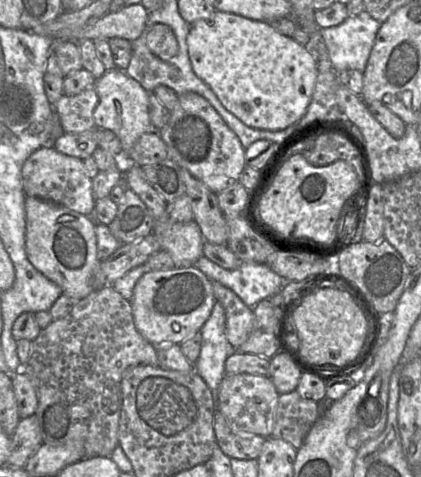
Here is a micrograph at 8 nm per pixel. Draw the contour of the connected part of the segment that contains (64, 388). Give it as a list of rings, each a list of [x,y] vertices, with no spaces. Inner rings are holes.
[[[111,285],[96,289],[85,298],[75,301],[71,310],[66,315],[52,320],[45,328],[41,329],[38,336],[31,341],[29,359],[22,365],[22,370],[19,370],[28,376],[37,393],[38,407],[35,415],[39,422],[42,443],[50,446],[61,446],[73,442],[82,442],[85,448],[86,458],[110,456],[118,445],[118,427],[122,404],[121,382],[123,375],[127,369],[141,364],[159,367],[156,348],[148,342],[135,327],[130,301],[124,299]]]

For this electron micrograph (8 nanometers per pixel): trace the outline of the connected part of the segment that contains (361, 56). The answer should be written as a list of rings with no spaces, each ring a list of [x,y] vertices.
[[[363,10],[337,26],[321,28],[331,63],[337,72],[347,69],[364,72],[381,24]]]

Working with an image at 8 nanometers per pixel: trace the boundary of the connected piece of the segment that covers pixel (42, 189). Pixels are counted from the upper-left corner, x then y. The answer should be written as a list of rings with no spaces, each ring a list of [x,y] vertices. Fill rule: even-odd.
[[[51,145],[37,149],[26,159],[21,170],[21,183],[26,196],[64,206],[85,216],[93,216],[95,199],[92,179],[87,176],[83,161],[62,154]]]

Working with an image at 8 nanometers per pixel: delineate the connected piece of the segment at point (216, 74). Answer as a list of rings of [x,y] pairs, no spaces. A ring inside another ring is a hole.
[[[215,10],[208,18],[190,24],[187,46],[194,73],[216,94],[222,105],[245,125],[278,131],[300,120],[305,114],[316,85],[317,63],[307,47],[282,35],[267,21]]]

